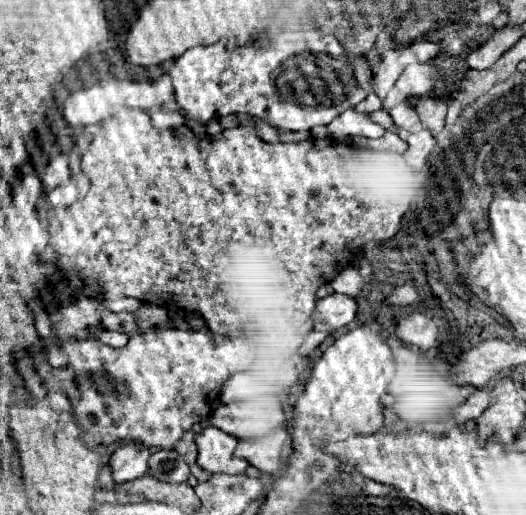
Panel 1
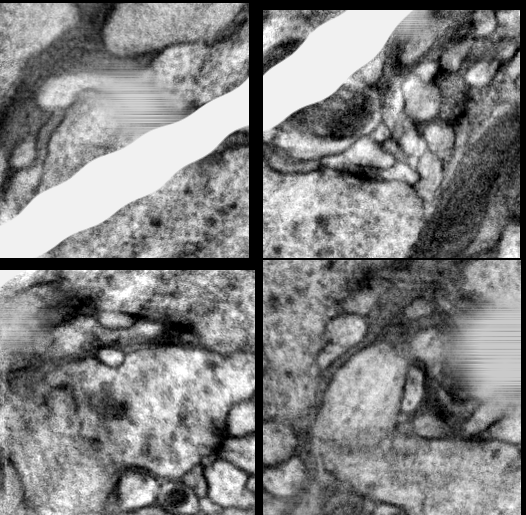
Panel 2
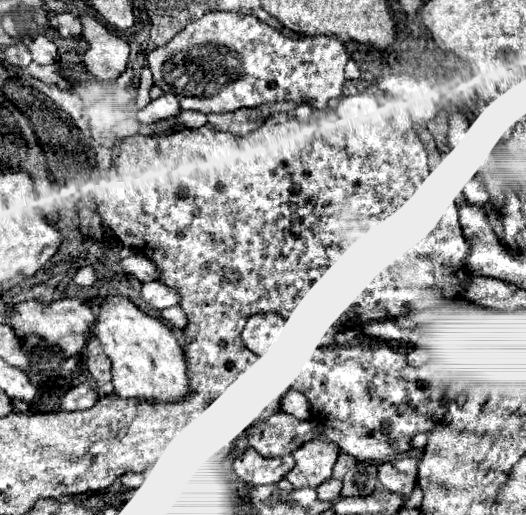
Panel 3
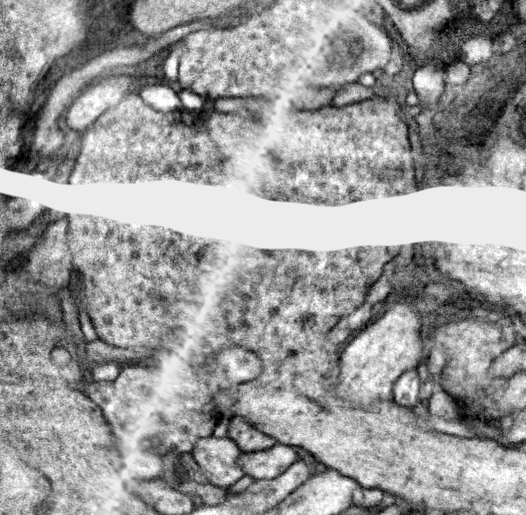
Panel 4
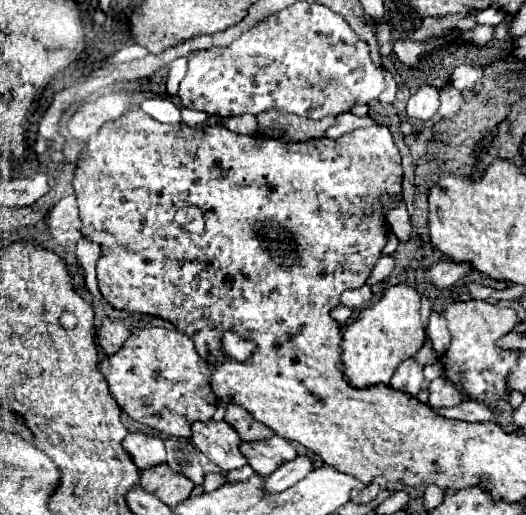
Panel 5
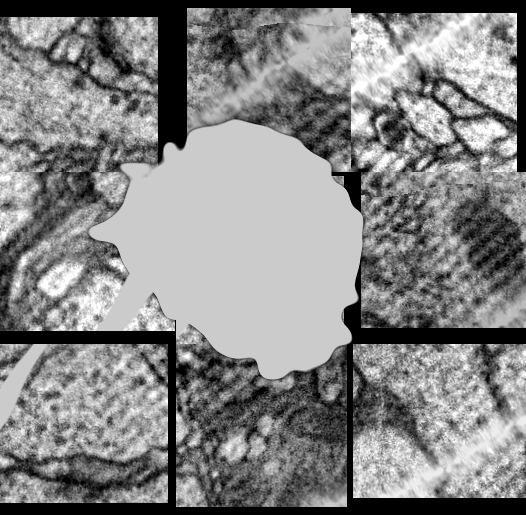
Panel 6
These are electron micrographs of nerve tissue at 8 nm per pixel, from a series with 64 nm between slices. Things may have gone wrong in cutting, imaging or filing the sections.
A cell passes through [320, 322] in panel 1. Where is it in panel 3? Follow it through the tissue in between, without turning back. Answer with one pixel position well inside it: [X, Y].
[160, 296]

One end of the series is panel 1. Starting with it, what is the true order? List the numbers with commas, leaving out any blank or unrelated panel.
1, 2, 3, 4, 5, 6

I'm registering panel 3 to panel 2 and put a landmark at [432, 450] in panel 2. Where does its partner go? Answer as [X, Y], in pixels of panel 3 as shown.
[81, 422]

